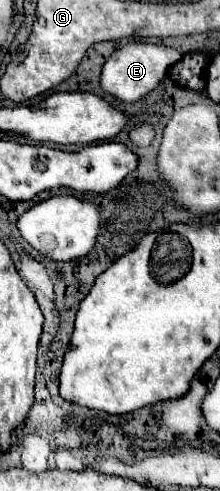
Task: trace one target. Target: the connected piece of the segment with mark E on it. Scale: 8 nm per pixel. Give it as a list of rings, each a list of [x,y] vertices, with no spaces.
[[[125,44],[123,48],[115,50],[103,64],[101,88],[121,102],[137,102],[153,88],[157,88],[167,70],[181,58],[183,54],[179,54],[175,48],[165,48],[157,44]]]

